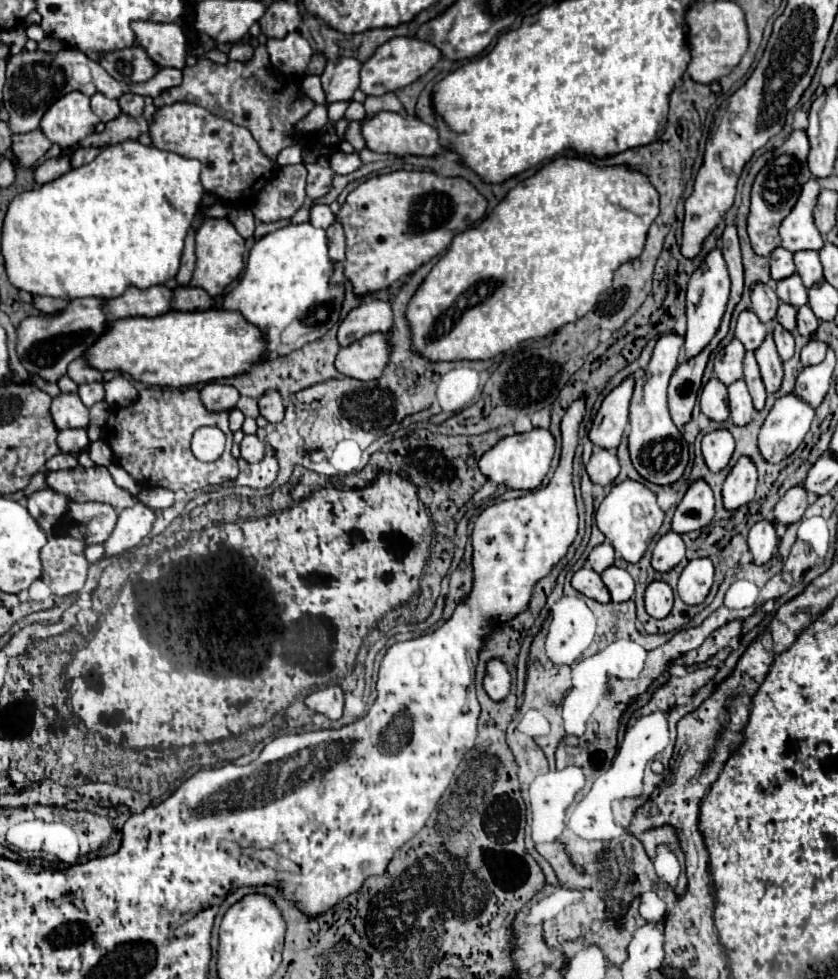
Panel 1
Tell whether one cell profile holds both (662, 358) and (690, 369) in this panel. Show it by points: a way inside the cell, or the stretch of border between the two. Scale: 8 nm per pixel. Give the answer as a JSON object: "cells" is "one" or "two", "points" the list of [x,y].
{"cells":"two","points":[[681,360],[677,364],[677,368],[675,368],[675,372],[673,372],[668,385],[668,407],[675,426],[683,432]]}

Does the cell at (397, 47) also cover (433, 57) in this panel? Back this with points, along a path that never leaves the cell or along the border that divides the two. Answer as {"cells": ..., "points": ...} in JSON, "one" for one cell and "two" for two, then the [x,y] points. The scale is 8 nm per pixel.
{"cells":"one","points":[[408,58]]}

